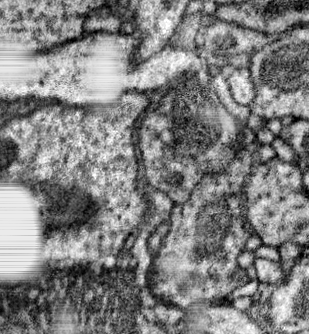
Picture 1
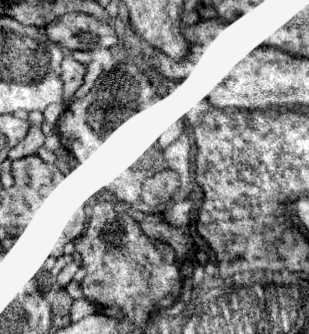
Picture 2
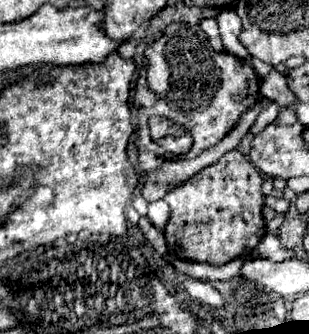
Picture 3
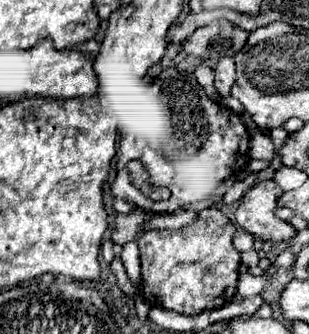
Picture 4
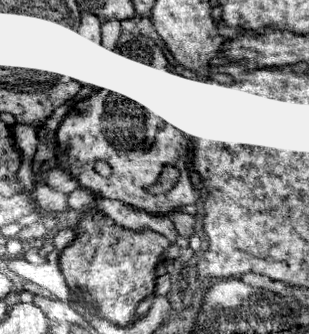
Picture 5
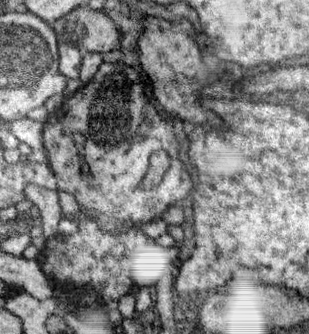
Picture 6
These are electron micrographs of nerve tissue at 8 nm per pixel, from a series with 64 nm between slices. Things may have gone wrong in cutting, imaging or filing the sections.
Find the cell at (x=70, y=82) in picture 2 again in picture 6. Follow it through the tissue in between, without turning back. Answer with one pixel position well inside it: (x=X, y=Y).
(x=70, y=58)

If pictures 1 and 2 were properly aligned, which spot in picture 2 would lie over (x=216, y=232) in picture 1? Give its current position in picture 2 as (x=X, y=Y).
(x=111, y=238)

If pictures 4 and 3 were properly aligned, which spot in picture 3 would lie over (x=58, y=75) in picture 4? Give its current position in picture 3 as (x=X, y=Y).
(x=63, y=40)

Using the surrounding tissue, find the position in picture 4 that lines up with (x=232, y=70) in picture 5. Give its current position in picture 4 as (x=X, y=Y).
(x=80, y=102)

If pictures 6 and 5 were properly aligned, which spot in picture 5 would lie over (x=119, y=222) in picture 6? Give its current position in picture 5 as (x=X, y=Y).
(x=136, y=217)

